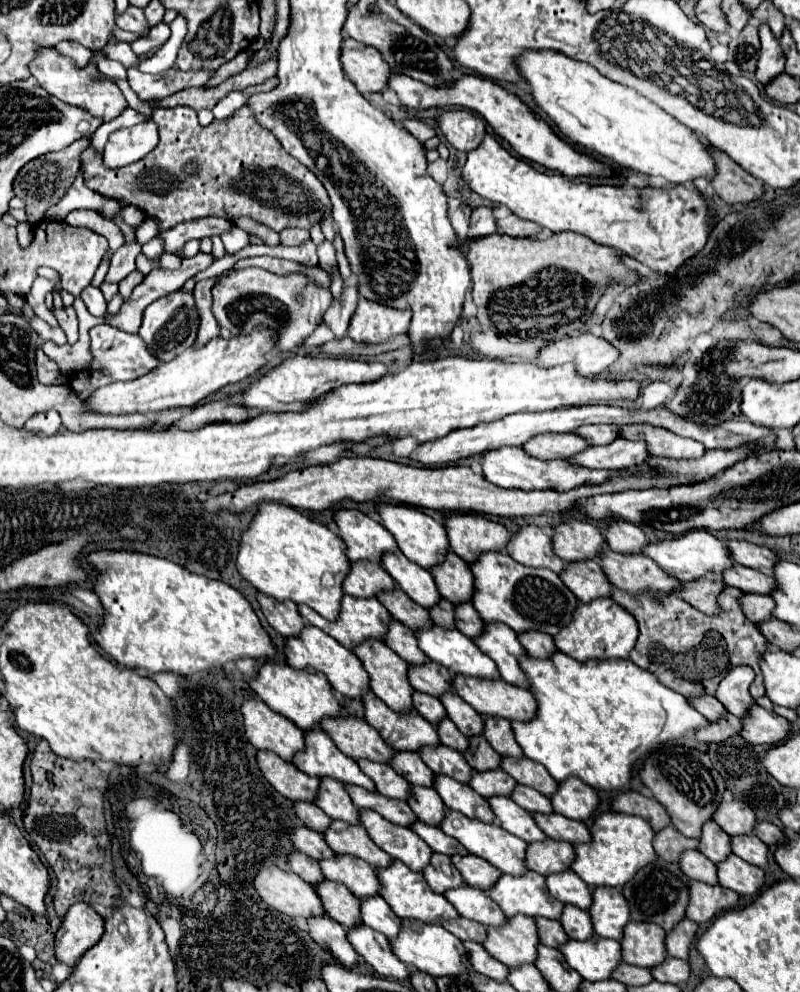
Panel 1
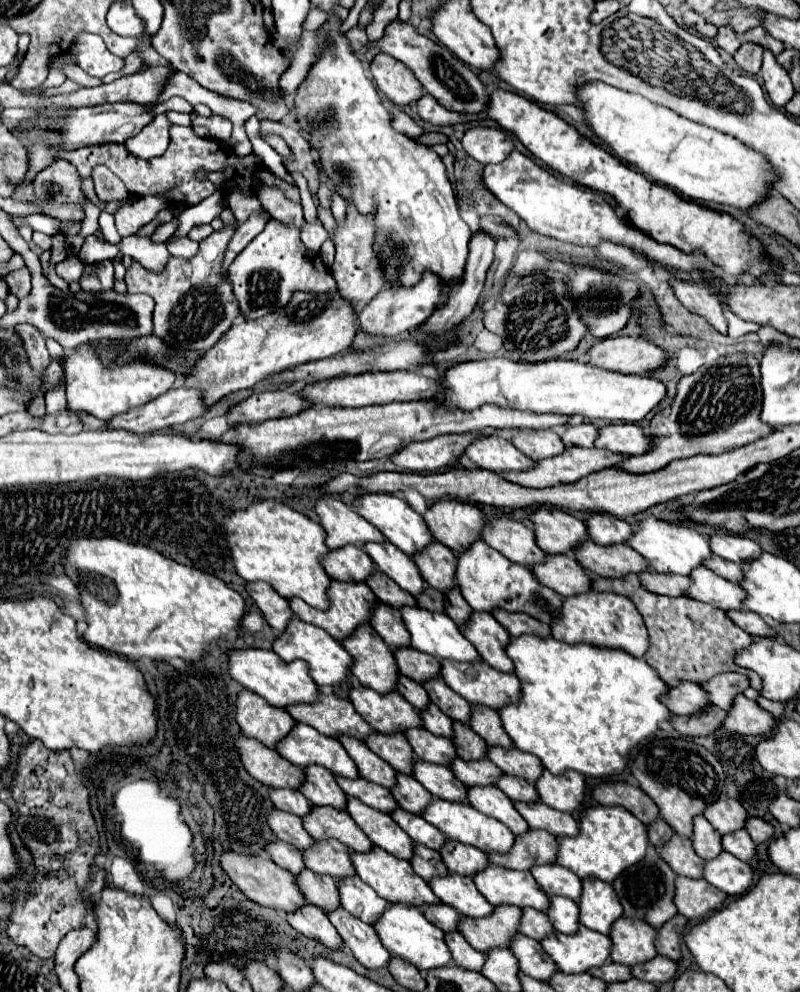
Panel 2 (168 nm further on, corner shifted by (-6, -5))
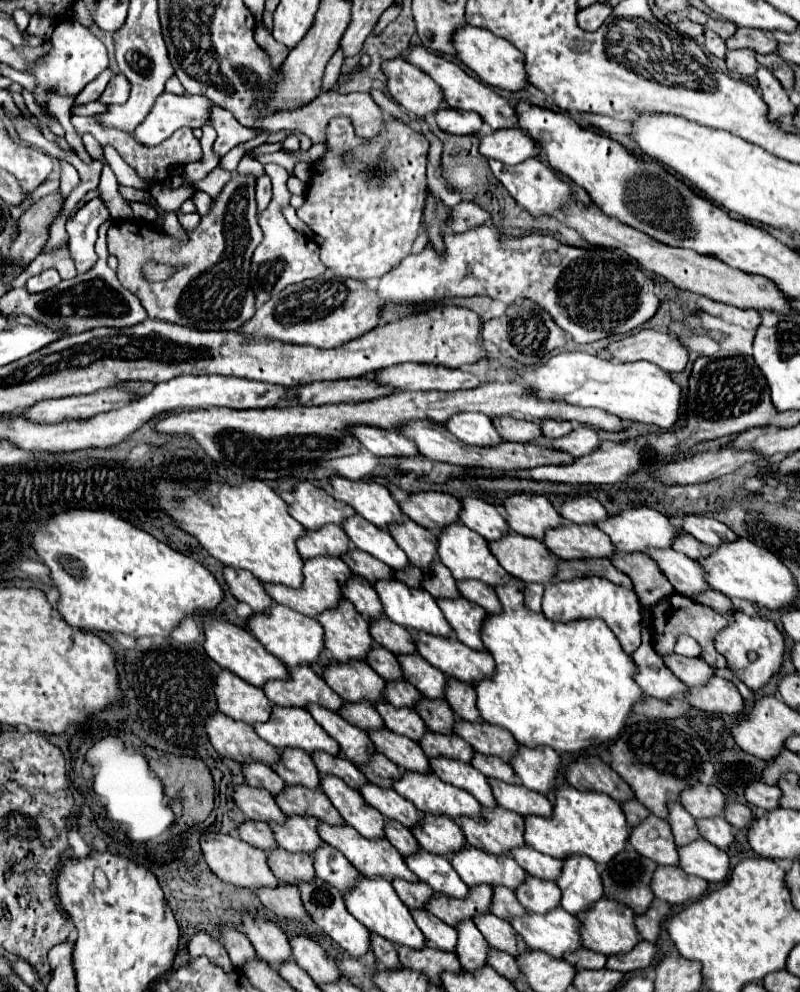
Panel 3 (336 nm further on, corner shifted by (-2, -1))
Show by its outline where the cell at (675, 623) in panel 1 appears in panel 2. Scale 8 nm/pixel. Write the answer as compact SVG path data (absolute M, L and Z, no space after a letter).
M628 575L622 579L600 579L596 577L592 581L594 591L604 593L620 593L628 597L640 615L644 617L644 623L648 627L650 635L650 649L644 653L644 661L658 671L662 681L668 687L676 687L680 681L690 681L704 685L704 681L710 681L714 675L726 673L726 671L740 671L750 677L750 685L760 691L762 681L758 673L752 673L752 669L738 667L734 663L734 657L740 649L746 649L748 643L752 643L752 635L742 631L726 611L716 609L712 605L704 605L690 597L666 597L658 593L650 593L640 583L638 575Z

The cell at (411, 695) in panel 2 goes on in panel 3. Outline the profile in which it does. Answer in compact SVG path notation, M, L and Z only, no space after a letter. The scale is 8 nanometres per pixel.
M380 645L372 647L372 653L368 653L368 661L366 663L386 681L402 679L402 671L400 671L398 659L392 653L388 653L384 647L380 647Z

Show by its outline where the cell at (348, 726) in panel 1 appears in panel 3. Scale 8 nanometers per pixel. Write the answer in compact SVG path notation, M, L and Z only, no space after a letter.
M306 665L288 669L288 681L268 681L262 691L276 705L306 707L308 703L318 703L330 711L342 707L342 699Z

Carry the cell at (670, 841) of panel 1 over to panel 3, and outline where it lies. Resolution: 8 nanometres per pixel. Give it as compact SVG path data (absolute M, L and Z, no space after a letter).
M636 799L624 801L624 803L620 803L620 807L622 807L622 813L626 815L628 825L632 825L632 827L638 825L642 819L646 819L650 815L650 811L642 803L638 803Z

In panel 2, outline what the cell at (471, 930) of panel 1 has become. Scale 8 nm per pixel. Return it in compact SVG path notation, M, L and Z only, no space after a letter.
M428 905L422 909L424 917L434 923L436 927L440 927L444 933L452 933L458 931L458 923L460 923L460 913L448 905Z

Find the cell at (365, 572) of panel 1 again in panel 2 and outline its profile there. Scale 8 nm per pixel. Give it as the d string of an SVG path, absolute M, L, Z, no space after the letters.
M346 545L344 549L330 551L324 557L326 573L344 583L364 583L374 573L374 563L364 549L356 545Z

